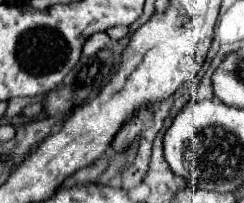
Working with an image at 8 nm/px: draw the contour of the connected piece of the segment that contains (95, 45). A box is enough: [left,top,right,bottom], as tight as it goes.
[82,32,110,54]

